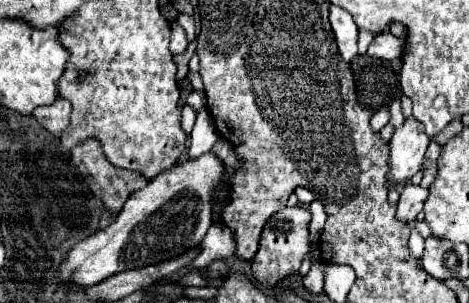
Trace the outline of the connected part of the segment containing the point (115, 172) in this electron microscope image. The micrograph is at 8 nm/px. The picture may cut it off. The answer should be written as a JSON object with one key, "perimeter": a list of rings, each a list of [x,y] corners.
{"perimeter":[[[89,140],[89,142],[83,142],[81,146],[73,148],[73,150],[71,150],[71,158],[73,158],[73,164],[77,164],[79,172],[83,174],[85,182],[89,184],[91,192],[103,202],[103,206],[105,206],[113,216],[117,216],[117,214],[121,212],[121,208],[123,208],[125,200],[129,198],[131,190],[139,190],[139,188],[147,182],[141,174],[137,174],[137,172],[133,172],[133,170],[125,170],[125,168],[113,166],[113,164],[105,158],[105,154],[103,154],[103,150],[101,150],[101,144],[99,144],[97,140]]]}

